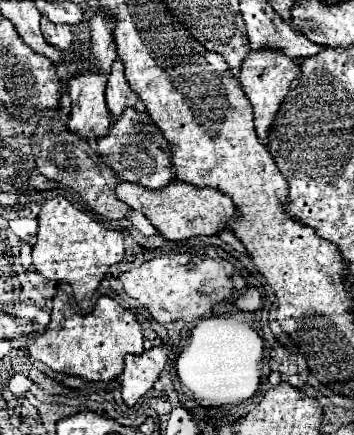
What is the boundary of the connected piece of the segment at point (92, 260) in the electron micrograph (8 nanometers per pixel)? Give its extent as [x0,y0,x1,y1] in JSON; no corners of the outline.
[32,195,124,301]

